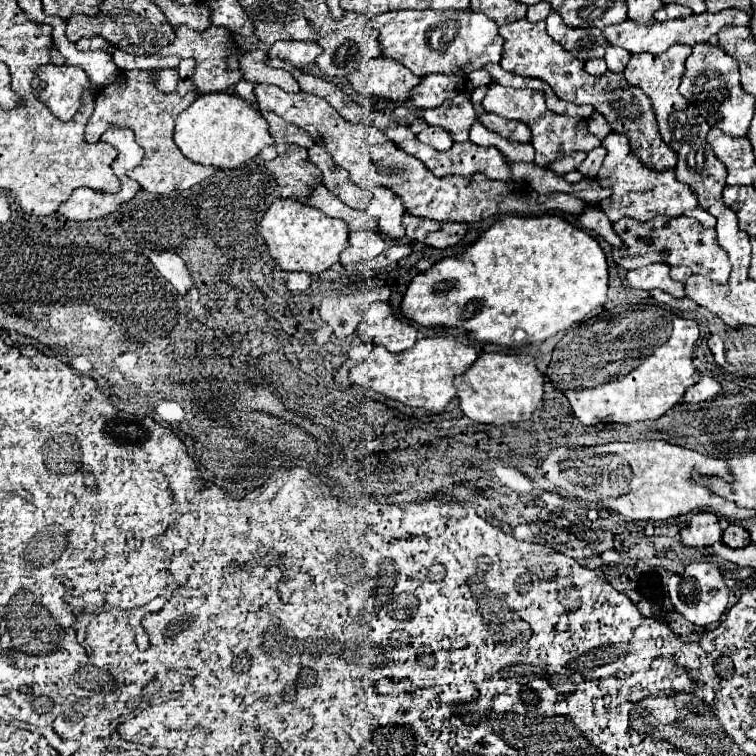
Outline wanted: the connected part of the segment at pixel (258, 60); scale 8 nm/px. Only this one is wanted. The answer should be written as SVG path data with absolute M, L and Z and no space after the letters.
M245 51L239 59L243 79L251 83L267 83L267 85L277 85L283 91L293 91L299 93L299 85L293 77L289 77L287 71L283 69L273 69L265 65L267 53L265 51Z

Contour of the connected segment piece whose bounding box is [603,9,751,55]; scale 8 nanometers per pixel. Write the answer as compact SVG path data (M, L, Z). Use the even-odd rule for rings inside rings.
M725 9L721 13L701 13L701 15L689 15L685 19L671 19L671 21L649 21L649 23L637 23L637 21L623 21L621 25L609 25L603 29L607 41L611 45L619 45L623 49L627 49L629 53L643 53L649 51L653 55L659 55L663 51L667 51L671 45L675 43L683 43L683 45L695 45L699 41L709 41L711 35L719 33L723 27L739 27L739 25L747 25L749 23L749 13L739 11L739 9Z

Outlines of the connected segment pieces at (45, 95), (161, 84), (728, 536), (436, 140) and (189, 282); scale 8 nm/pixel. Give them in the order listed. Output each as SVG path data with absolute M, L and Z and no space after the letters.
M46 64L37 69L37 77L45 83L45 87L38 90L39 101L43 101L61 121L71 121L75 117L85 89L97 93L81 67Z
M151 69L153 71L153 79L155 79L155 87L161 93L173 93L173 89L177 87L177 69Z
M731 523L731 525L723 531L723 543L725 543L727 547L731 547L731 549L741 549L741 547L749 545L751 539L749 539L749 533L747 533L741 525Z
M425 127L421 133L417 133L417 139L421 143L431 145L437 151L447 151L453 147L453 139L449 137L449 133L445 133L445 129L435 129L435 127Z
M141 244L145 255L149 257L149 261L157 267L157 271L181 293L185 295L191 287L193 287L193 279L189 277L187 273L187 267L185 263L181 261L179 255L175 253L169 253L169 251L151 251L151 249L146 249L143 244Z

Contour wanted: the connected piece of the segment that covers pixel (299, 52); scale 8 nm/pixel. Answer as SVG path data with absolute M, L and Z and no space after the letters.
M277 41L273 43L269 57L285 59L291 61L295 67L305 67L315 61L315 57L321 53L321 47L317 43L307 43L307 41Z

